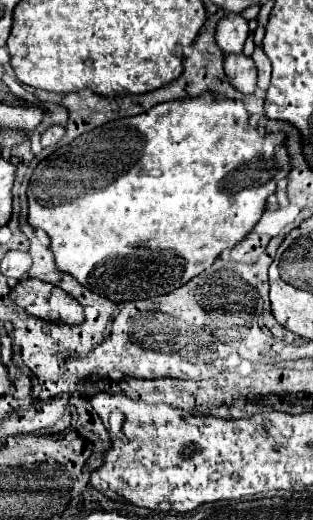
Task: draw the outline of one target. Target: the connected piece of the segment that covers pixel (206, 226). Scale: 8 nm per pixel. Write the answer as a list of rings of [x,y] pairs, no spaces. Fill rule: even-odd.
[[[207,92],[199,98],[181,98],[171,100],[153,106],[149,112],[131,116],[131,118],[119,118],[113,122],[107,122],[87,134],[81,134],[71,144],[57,148],[51,156],[41,160],[31,176],[29,182],[29,218],[27,222],[33,228],[45,230],[51,238],[51,252],[55,256],[57,268],[61,272],[71,274],[77,278],[85,288],[91,292],[105,296],[109,300],[121,302],[121,300],[141,300],[141,298],[155,298],[161,294],[167,294],[183,284],[187,284],[197,274],[205,272],[223,250],[231,250],[235,244],[239,244],[259,222],[261,214],[265,212],[267,198],[277,190],[277,184],[285,180],[293,168],[291,154],[285,146],[287,136],[283,132],[259,132],[257,128],[247,124],[247,110],[241,100],[231,100],[217,96],[213,92]]]

